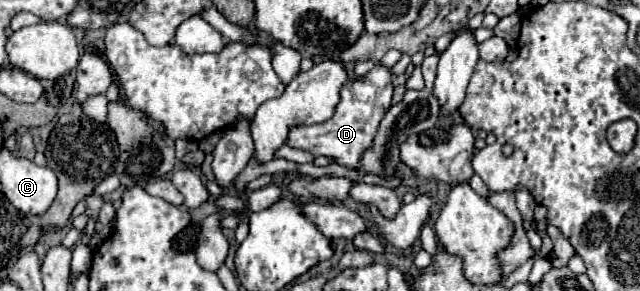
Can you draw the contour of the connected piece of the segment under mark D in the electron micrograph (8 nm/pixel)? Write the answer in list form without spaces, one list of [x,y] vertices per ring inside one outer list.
[[[375,66],[369,74],[357,80],[349,80],[341,90],[341,102],[337,104],[335,114],[331,120],[323,124],[311,126],[295,126],[289,128],[287,144],[291,148],[299,148],[311,152],[313,156],[327,156],[333,158],[335,164],[357,168],[361,154],[371,146],[377,126],[383,118],[383,112],[389,110],[393,98],[393,84],[391,84],[391,70],[383,66]]]

